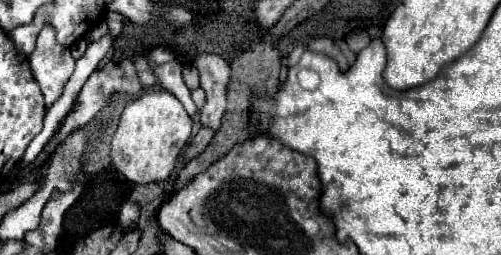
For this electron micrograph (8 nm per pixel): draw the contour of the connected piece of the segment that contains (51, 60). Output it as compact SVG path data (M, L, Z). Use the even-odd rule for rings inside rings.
M46 26L40 32L35 50L28 61L36 82L40 84L46 106L54 104L74 72L74 60L68 48L56 42L55 32L51 27Z

